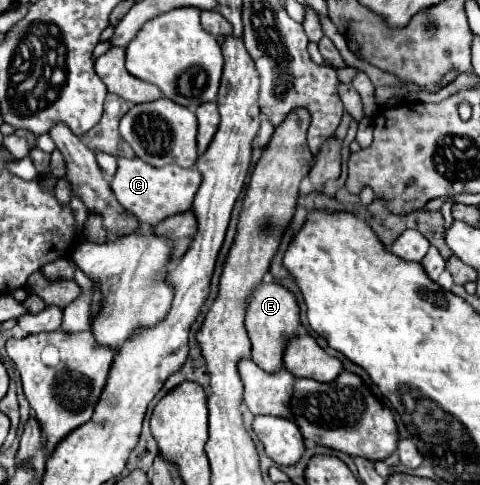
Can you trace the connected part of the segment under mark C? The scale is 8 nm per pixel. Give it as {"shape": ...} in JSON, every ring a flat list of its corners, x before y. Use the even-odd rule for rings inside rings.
{"shape":[[118,157,118,169,116,169,116,175,114,175,110,187,112,187,112,193,116,195,118,203,128,213,134,213,134,217,138,221,158,225,162,219,170,217,178,211,190,209,200,181,202,181,202,177,200,177,198,169,184,169,184,167,176,167,176,165,150,167,140,157,134,157,134,159]]}

